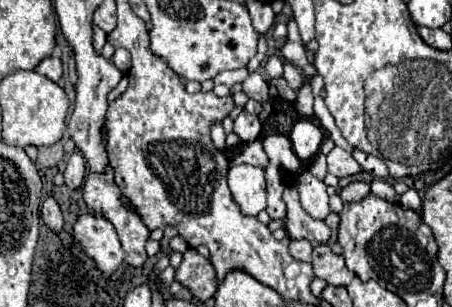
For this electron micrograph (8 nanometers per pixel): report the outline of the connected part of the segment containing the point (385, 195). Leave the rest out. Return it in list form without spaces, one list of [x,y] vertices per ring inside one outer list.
[[[374,180],[370,186],[372,186],[372,194],[382,198],[382,200],[388,200],[388,202],[398,202],[400,200],[400,194],[396,194],[390,180]]]

